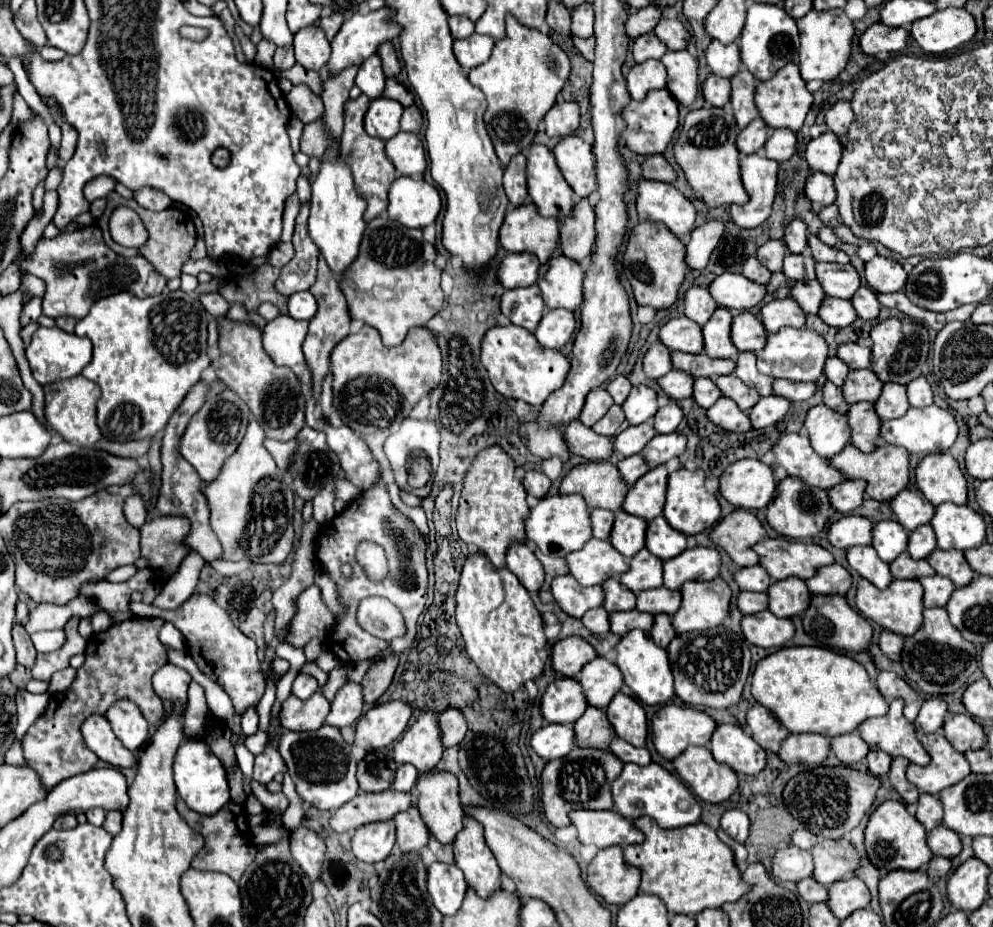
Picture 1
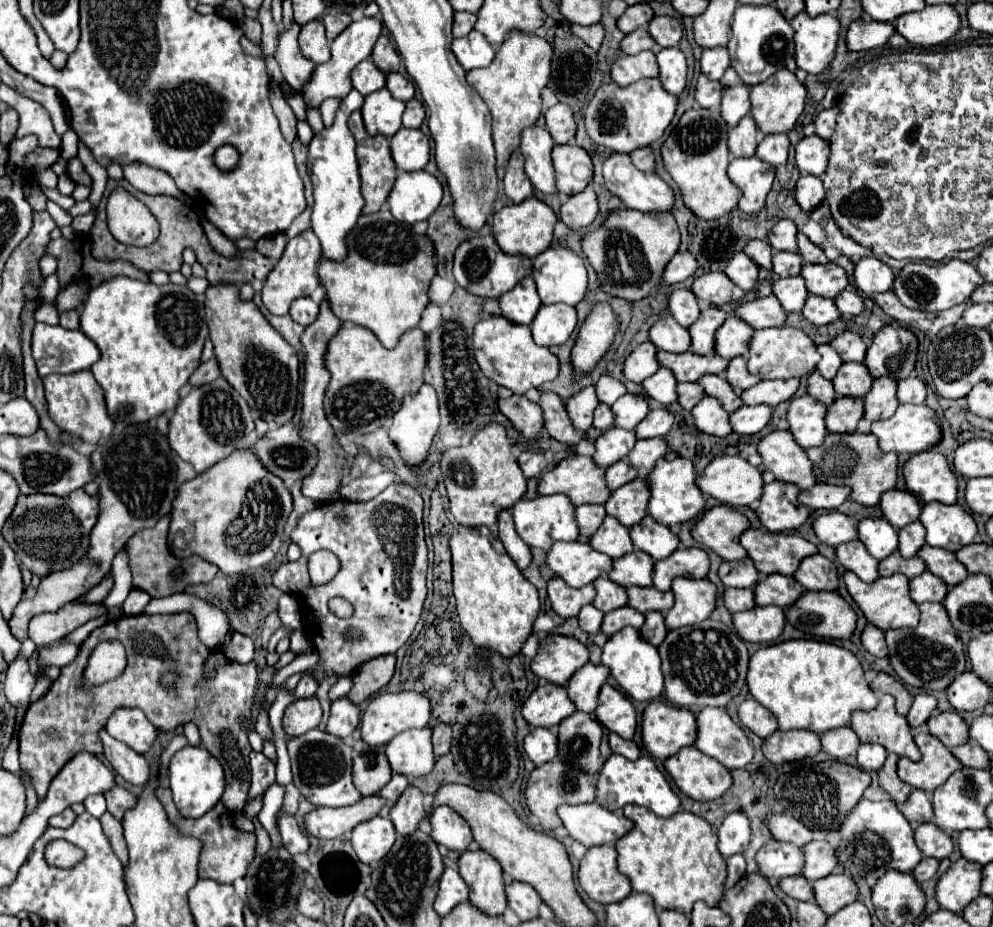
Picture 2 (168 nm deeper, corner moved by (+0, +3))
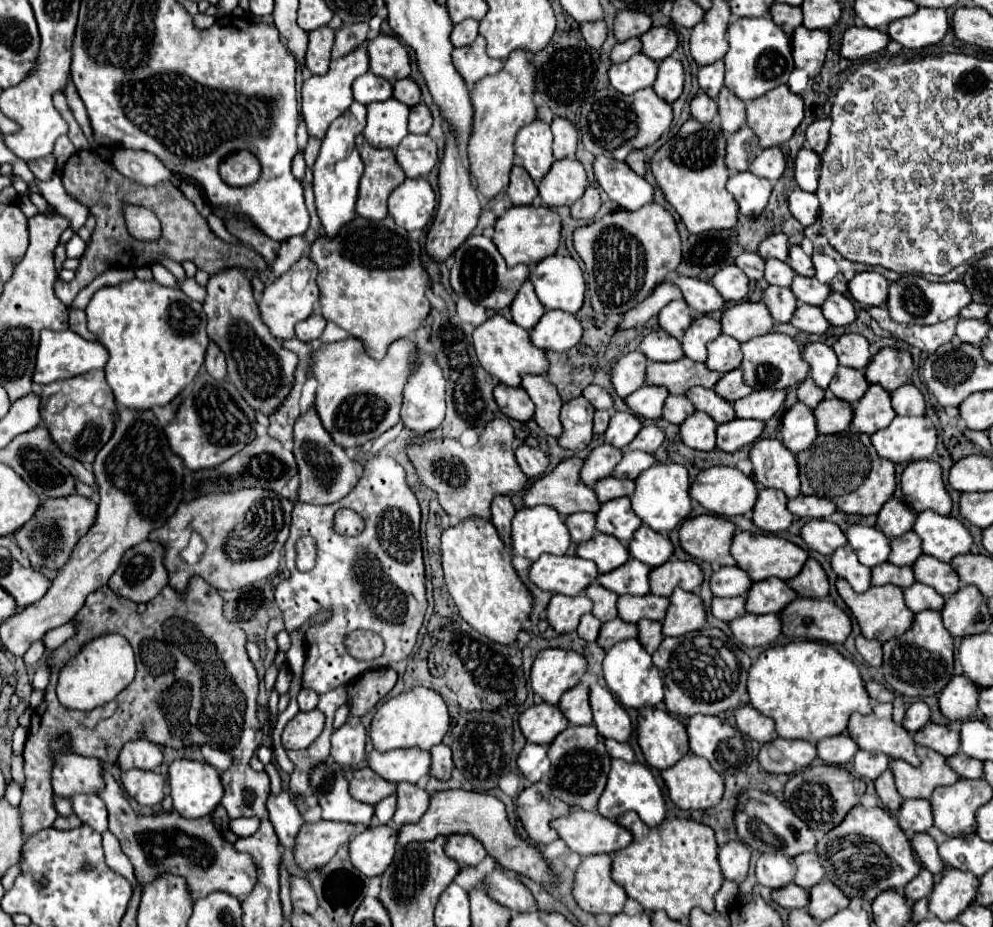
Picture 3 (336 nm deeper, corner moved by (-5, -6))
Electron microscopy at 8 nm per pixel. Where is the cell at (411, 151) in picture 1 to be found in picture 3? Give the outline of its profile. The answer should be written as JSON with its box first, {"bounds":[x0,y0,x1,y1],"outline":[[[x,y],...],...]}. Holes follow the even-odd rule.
{"bounds":[394,134,438,178],"outline":[[[408,134],[394,150],[398,164],[408,178],[424,178],[436,166],[438,150],[430,136]]]}

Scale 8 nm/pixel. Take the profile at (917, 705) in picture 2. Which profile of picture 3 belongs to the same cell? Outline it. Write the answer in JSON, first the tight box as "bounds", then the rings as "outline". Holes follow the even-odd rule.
{"bounds":[904,702,930,734],"outline":[[[912,702],[910,708],[906,710],[906,718],[904,718],[904,728],[910,734],[916,734],[920,728],[924,728],[930,720],[930,708],[926,702]]]}

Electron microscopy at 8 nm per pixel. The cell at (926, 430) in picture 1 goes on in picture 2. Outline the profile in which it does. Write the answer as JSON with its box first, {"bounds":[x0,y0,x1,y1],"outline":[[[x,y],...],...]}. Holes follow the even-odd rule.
{"bounds":[871,405,941,453],"outline":[[[899,405],[895,415],[871,425],[871,433],[879,439],[881,451],[921,453],[941,439],[937,415],[927,405]]]}

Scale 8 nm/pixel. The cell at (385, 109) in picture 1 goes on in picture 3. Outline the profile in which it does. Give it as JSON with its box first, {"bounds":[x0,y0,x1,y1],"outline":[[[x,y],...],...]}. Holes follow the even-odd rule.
{"bounds":[364,98,410,148],"outline":[[[394,98],[368,104],[364,138],[374,148],[396,148],[398,142],[408,134],[408,114],[410,108]]]}

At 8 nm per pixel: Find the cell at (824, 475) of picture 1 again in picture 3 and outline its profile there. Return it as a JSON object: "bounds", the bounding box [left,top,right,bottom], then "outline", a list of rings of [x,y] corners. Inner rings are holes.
{"bounds":[750,440,800,498],"outline":[[[758,440],[750,450],[754,464],[754,478],[766,488],[782,490],[788,498],[800,494],[800,472],[796,454],[792,454],[780,440]]]}

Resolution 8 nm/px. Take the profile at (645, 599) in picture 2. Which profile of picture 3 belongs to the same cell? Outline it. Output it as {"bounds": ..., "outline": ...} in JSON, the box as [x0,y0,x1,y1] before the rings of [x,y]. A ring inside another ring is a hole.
{"bounds":[618,594,670,622],"outline":[[[646,594],[646,596],[620,596],[618,598],[618,616],[626,622],[638,622],[642,618],[662,622],[670,606],[668,598]]]}

